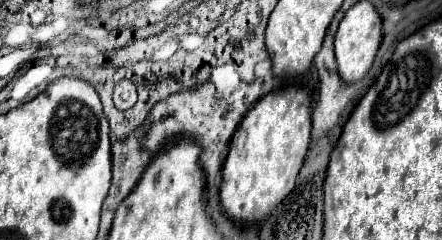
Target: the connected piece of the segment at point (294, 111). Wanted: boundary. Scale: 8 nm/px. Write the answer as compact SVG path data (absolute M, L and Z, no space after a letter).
M289 87L259 99L235 131L223 165L219 203L237 223L265 221L293 191L311 143L311 97L305 89Z

